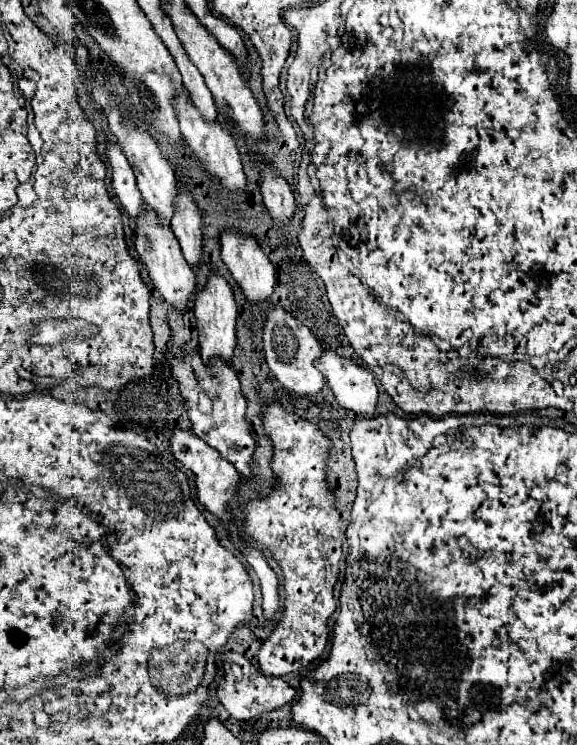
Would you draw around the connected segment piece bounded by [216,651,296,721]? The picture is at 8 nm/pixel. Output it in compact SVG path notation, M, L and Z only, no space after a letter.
M232 651L224 653L222 667L224 667L224 681L218 683L216 695L234 719L242 719L242 721L254 719L260 713L268 713L268 711L280 709L284 705L290 705L296 697L296 691L284 679L262 675L244 655L238 655Z

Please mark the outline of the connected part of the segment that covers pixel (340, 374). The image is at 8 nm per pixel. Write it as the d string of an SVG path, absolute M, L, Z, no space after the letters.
M334 351L322 353L316 367L328 379L328 385L342 409L352 411L356 417L372 417L376 413L378 387L368 369L358 367Z

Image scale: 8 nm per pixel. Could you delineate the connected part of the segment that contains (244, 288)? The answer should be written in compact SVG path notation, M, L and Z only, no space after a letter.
M222 233L222 261L228 267L228 273L232 277L232 281L236 283L236 287L240 289L242 297L250 303L270 303L272 293L274 293L274 285L276 285L276 277L274 277L274 267L268 261L266 253L260 249L260 245L256 243L256 239L252 237L242 237L238 233Z

